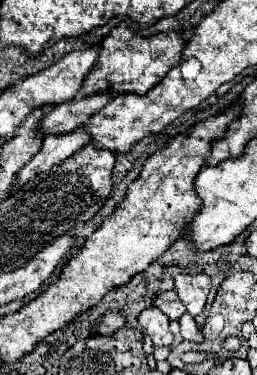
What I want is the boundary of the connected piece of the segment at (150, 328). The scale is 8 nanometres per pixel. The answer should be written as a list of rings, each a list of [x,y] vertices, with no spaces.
[[[148,307],[138,315],[138,323],[144,329],[146,335],[152,337],[156,347],[170,347],[176,343],[176,337],[172,335],[168,327],[168,317],[158,307]]]

